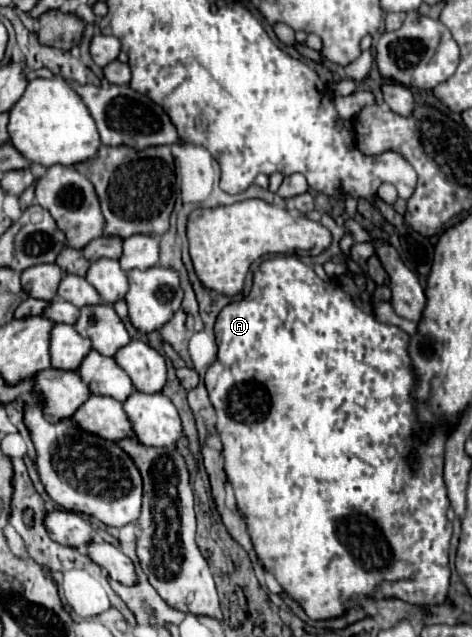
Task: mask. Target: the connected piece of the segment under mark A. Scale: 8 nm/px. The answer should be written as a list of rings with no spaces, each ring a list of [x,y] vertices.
[[[276,255],[260,263],[254,271],[252,291],[240,301],[228,303],[214,325],[218,359],[208,367],[204,383],[210,403],[216,411],[216,429],[222,441],[222,457],[226,477],[236,493],[238,509],[248,527],[254,551],[260,557],[264,569],[268,569],[282,589],[296,599],[310,619],[328,619],[344,613],[344,601],[352,597],[372,595],[380,581],[398,581],[412,577],[438,577],[444,585],[450,579],[448,567],[448,547],[450,547],[450,521],[446,509],[450,507],[446,485],[444,485],[444,443],[448,431],[442,427],[430,427],[428,443],[420,445],[418,457],[418,479],[414,479],[408,455],[412,449],[412,433],[420,431],[416,427],[416,411],[410,403],[410,391],[414,387],[414,375],[408,357],[408,333],[400,327],[376,321],[370,313],[364,313],[354,305],[348,293],[340,289],[334,281],[322,281],[308,265],[304,265],[297,255]]]

